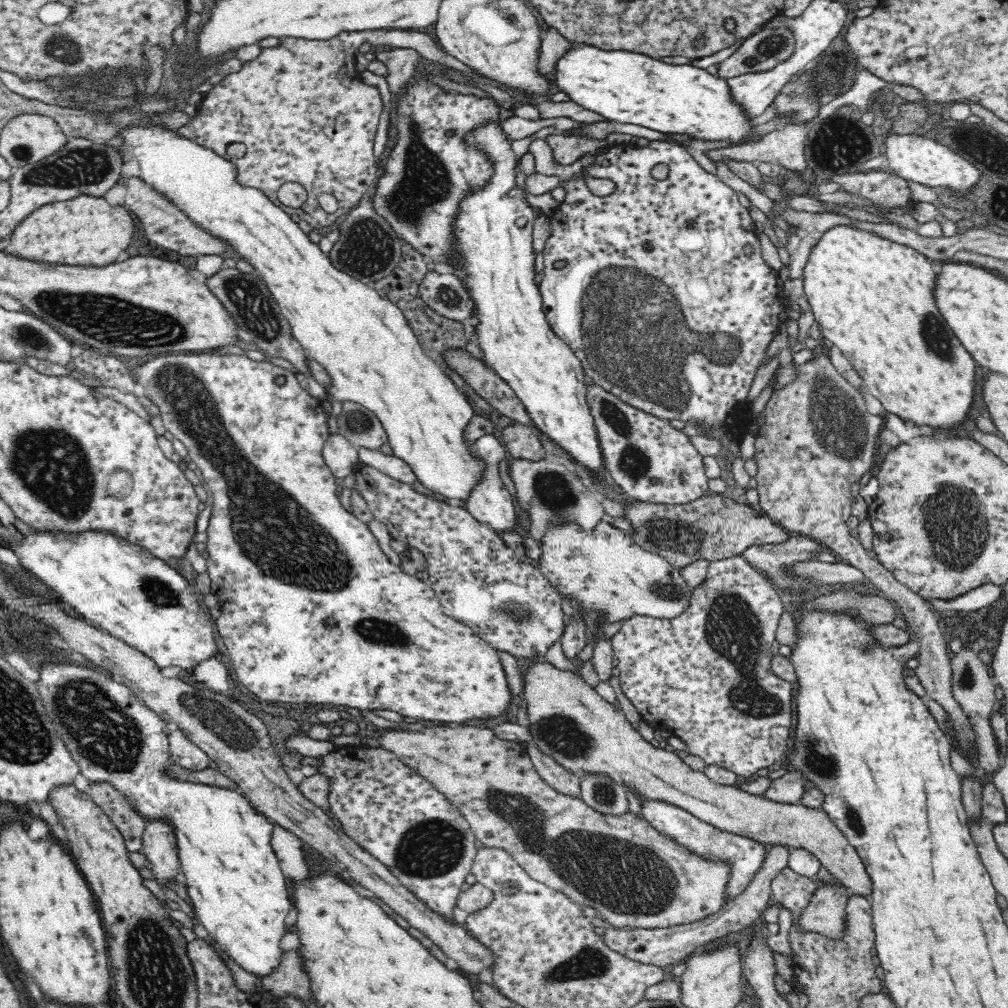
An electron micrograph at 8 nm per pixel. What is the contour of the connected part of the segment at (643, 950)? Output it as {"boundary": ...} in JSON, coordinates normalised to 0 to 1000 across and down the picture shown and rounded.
{"boundary":[[[758,837],[760,847],[752,865],[742,879],[732,889],[722,893],[712,905],[698,909],[696,913],[663,919],[661,921],[629,921],[629,922],[610,922],[603,919],[597,927],[597,934],[609,944],[616,948],[636,954],[636,956],[647,956],[653,959],[667,959],[679,952],[682,952],[686,945],[690,943],[692,938],[704,935],[711,931],[719,930],[723,927],[737,929],[739,924],[755,914],[756,906],[762,900],[762,891],[765,888],[765,875],[768,870],[782,857],[784,841],[773,837]]]}

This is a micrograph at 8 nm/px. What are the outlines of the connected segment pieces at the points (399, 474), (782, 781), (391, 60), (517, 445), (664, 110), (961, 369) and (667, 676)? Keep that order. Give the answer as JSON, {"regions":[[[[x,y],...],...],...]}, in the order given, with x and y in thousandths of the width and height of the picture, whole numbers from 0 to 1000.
{"regions":[[[[355,443],[354,451],[356,458],[373,464],[377,468],[383,469],[384,472],[392,476],[402,478],[409,481],[413,477],[411,467],[399,455],[393,451],[383,451],[375,446],[367,446],[367,444]]],[[[782,764],[777,770],[766,774],[764,782],[757,788],[768,796],[790,798],[803,781],[797,766]]],[[[391,48],[386,51],[373,52],[372,59],[383,65],[385,73],[382,79],[385,82],[387,93],[395,93],[399,87],[411,76],[415,63],[416,52],[406,48]]],[[[518,420],[504,421],[498,428],[497,438],[510,455],[534,457],[542,452],[542,447],[528,425]]],[[[569,44],[561,55],[552,63],[552,73],[549,76],[554,87],[560,89],[571,103],[596,113],[602,119],[646,127],[665,135],[683,135],[687,141],[720,141],[724,147],[752,141],[758,135],[748,136],[752,124],[746,121],[747,117],[727,97],[721,79],[707,75],[696,67],[686,63],[660,63],[658,60],[617,49],[605,51],[573,44]]],[[[841,223],[828,224],[820,228],[816,233],[813,233],[813,239],[805,247],[806,250],[797,268],[798,288],[809,317],[814,324],[816,330],[815,338],[833,345],[841,359],[847,364],[846,367],[855,374],[858,383],[863,387],[862,390],[865,393],[869,393],[877,401],[877,411],[889,412],[895,417],[907,420],[912,424],[923,424],[925,428],[930,425],[943,427],[952,423],[958,416],[960,409],[962,409],[964,399],[966,399],[968,361],[966,361],[964,353],[958,349],[958,344],[952,339],[952,336],[946,333],[946,329],[940,325],[940,320],[929,306],[928,284],[931,276],[929,270],[925,267],[924,258],[901,243],[879,238],[873,233],[855,229],[849,225],[841,225]]],[[[737,551],[704,557],[700,575],[688,584],[681,607],[669,615],[630,610],[608,629],[617,688],[640,716],[679,734],[683,747],[696,752],[700,759],[721,762],[734,772],[747,772],[752,763],[777,753],[786,722],[788,680],[765,664],[764,642],[777,603],[766,578]]]]}

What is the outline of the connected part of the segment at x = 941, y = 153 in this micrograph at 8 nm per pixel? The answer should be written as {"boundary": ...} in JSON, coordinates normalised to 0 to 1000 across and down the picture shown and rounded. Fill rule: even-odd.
{"boundary":[[[883,133],[876,143],[876,152],[880,155],[880,168],[897,179],[905,179],[925,188],[940,187],[952,191],[963,191],[973,178],[973,173],[960,159],[949,151],[935,145],[927,139],[913,135],[889,135]]]}

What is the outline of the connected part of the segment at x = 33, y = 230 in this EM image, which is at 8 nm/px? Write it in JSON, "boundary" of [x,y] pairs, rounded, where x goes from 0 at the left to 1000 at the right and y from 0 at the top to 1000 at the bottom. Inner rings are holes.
{"boundary":[[[81,193],[66,199],[50,201],[31,210],[10,232],[10,239],[2,248],[6,252],[46,263],[66,265],[102,265],[114,260],[117,252],[127,246],[133,230],[131,214],[125,205],[108,204],[103,195]]]}

